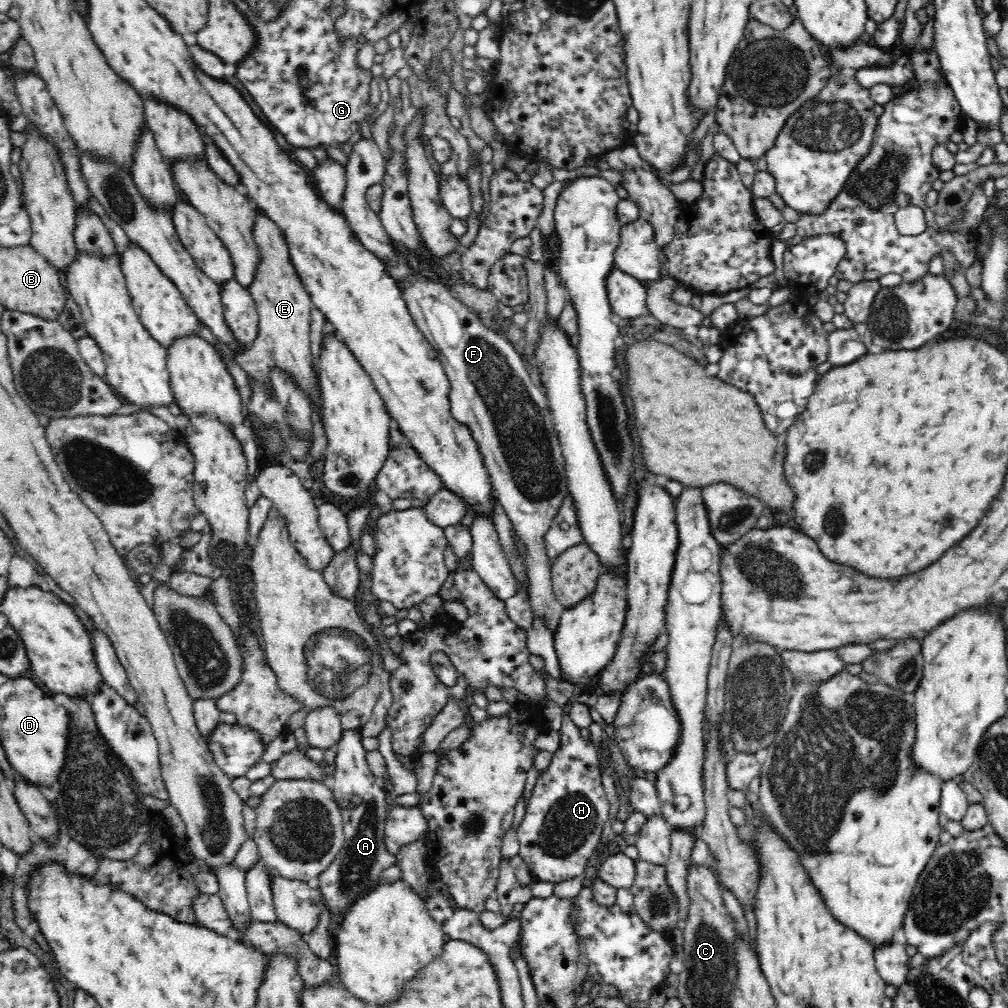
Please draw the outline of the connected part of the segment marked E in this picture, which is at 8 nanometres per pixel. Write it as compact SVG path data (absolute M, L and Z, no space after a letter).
M258 207L253 210L252 241L256 245L256 270L252 282L248 286L259 314L259 333L253 342L250 352L236 355L226 352L226 358L231 359L249 376L260 380L270 380L270 368L277 364L287 368L301 386L320 406L320 391L315 390L314 373L311 362L310 310L314 307L311 294L305 289L298 271L291 261L289 242L284 231L266 213Z

